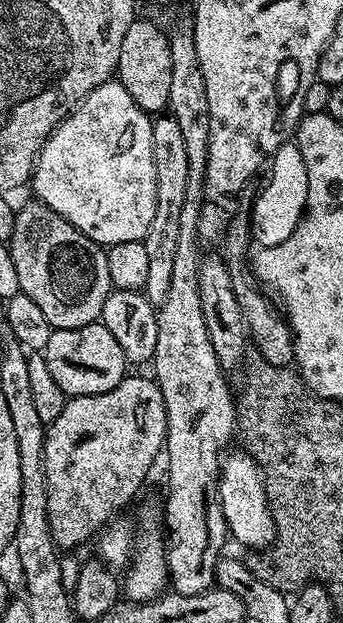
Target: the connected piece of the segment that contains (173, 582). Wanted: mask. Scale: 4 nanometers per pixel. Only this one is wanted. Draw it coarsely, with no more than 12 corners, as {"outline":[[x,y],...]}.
{"outline":[[190,17],[167,110],[189,159],[153,377],[167,413],[167,576],[216,585],[237,398],[201,312],[209,99]]}

